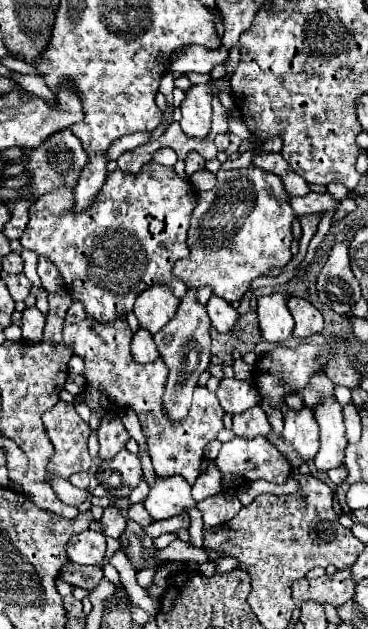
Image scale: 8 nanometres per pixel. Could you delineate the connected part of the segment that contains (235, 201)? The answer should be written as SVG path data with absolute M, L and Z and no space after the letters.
M258 167L232 169L232 171L220 169L216 173L216 187L210 191L198 193L198 203L190 215L190 229L188 229L190 255L174 263L172 275L184 281L186 287L192 287L192 289L210 287L214 295L226 299L228 303L240 301L256 277L268 275L272 269L284 267L292 259L290 243L294 237L292 237L290 225L294 219L294 211L286 203L286 199L288 199L288 193L282 187L282 181L278 179L278 175L274 173L262 171Z

